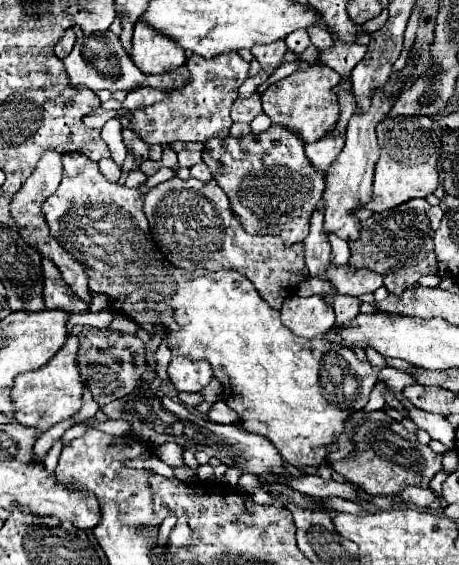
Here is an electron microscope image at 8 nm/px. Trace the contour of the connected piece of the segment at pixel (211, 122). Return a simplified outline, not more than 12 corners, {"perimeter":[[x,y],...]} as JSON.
{"perimeter":[[239,53],[187,59],[189,83],[131,113],[145,143],[227,137]]}

